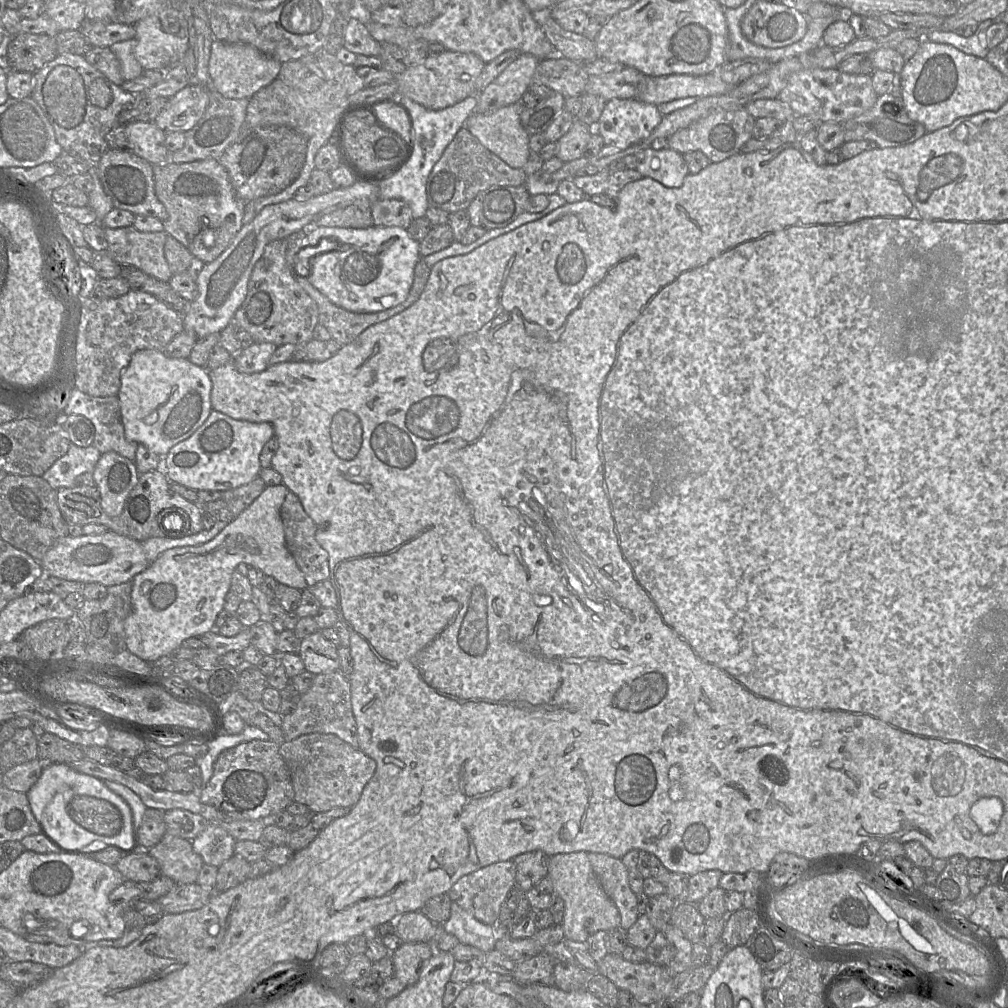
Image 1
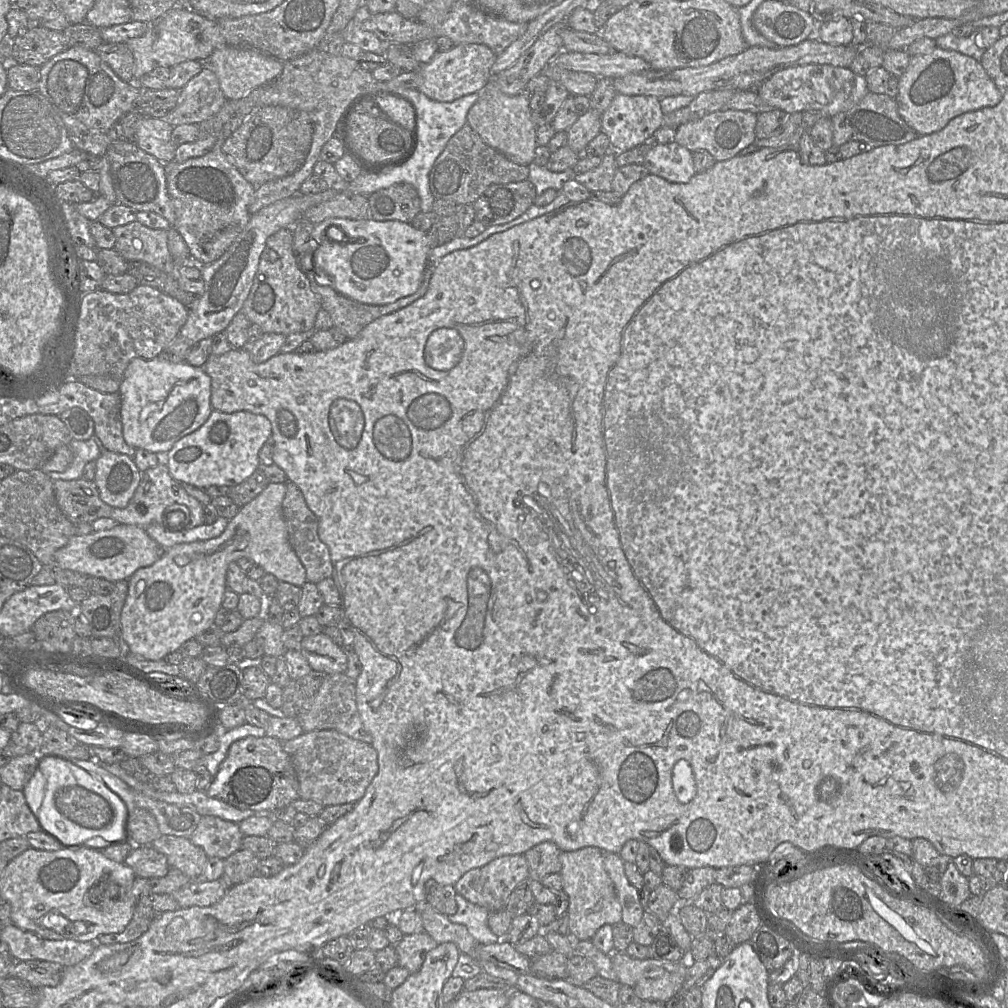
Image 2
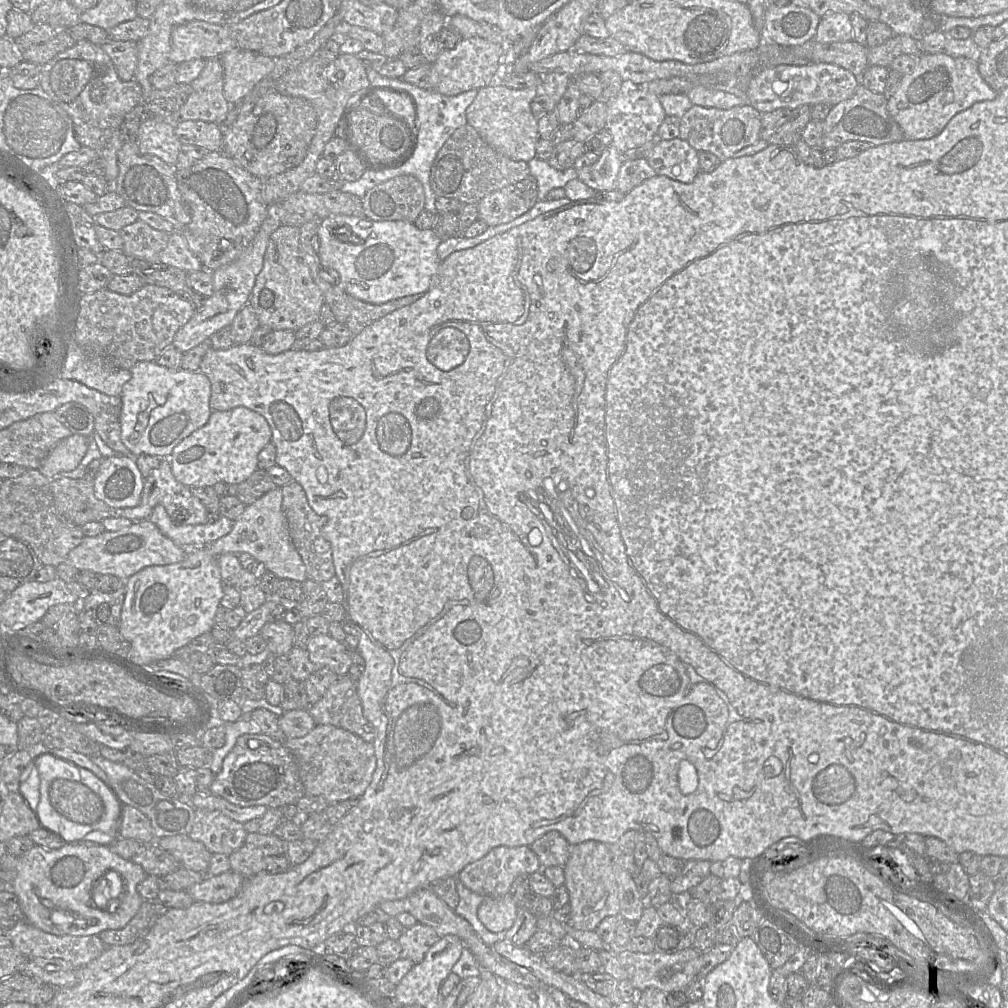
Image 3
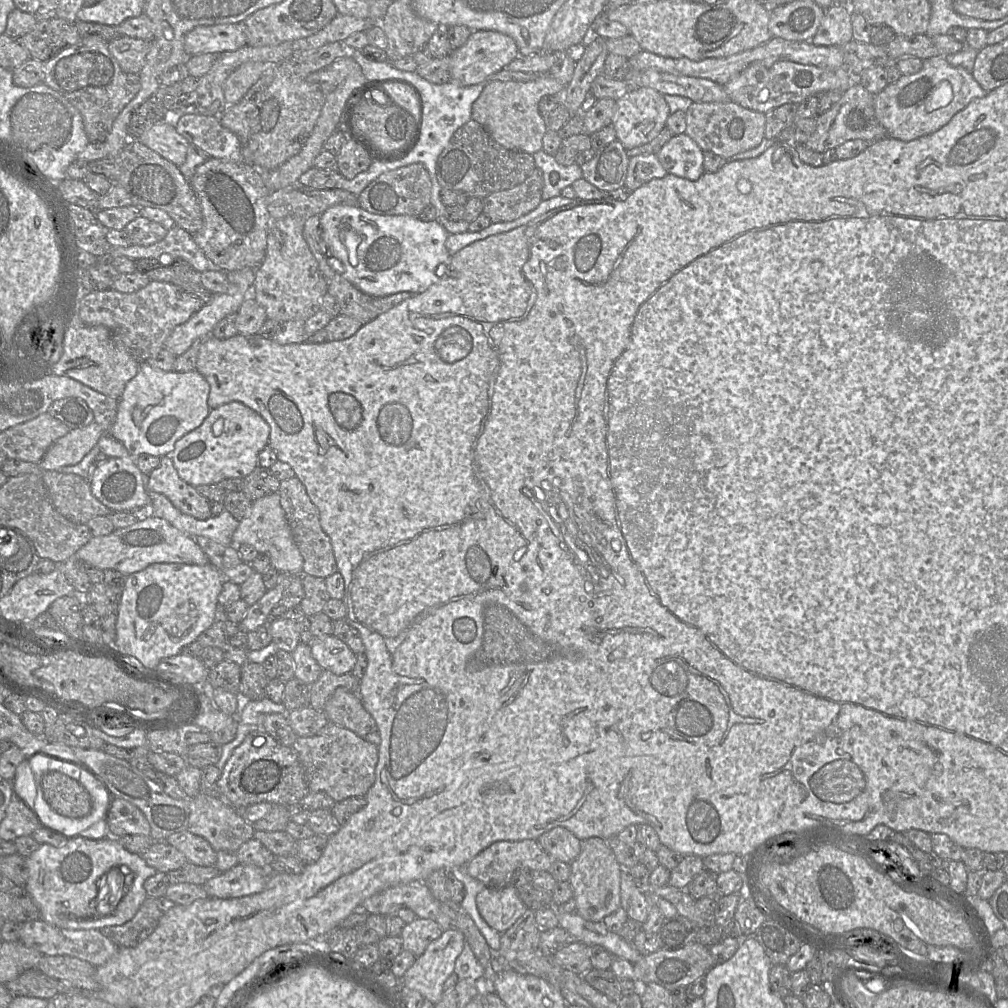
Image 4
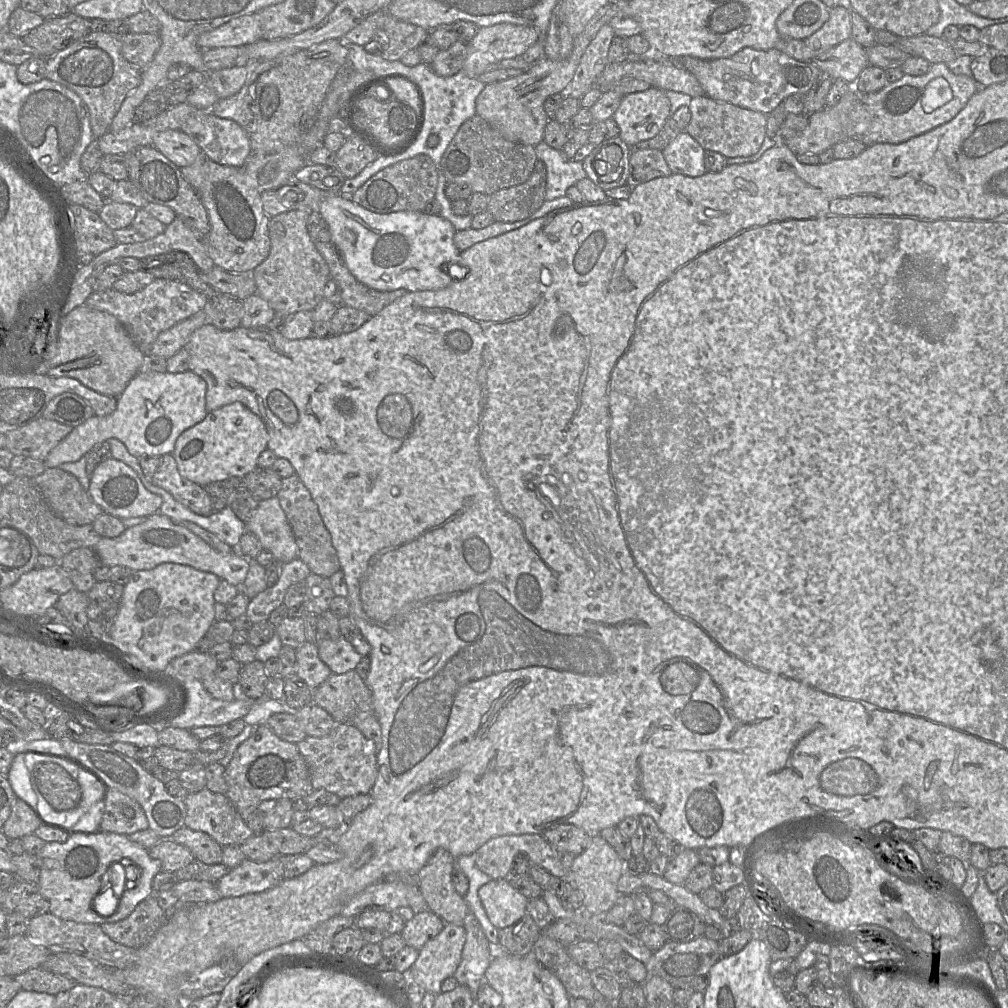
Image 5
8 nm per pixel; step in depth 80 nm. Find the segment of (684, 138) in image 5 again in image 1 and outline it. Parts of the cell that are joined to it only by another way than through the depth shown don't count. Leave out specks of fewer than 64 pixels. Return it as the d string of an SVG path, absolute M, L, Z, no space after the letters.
M648 147L636 153L636 170L643 176L652 178L668 188L682 186L689 174L683 155L671 149L654 150Z

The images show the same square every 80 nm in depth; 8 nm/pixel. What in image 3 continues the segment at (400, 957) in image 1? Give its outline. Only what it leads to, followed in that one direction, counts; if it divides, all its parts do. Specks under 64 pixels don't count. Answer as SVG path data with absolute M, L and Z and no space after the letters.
M419 922L410 928L405 928L398 940L401 945L401 958L418 964L439 939L433 928Z

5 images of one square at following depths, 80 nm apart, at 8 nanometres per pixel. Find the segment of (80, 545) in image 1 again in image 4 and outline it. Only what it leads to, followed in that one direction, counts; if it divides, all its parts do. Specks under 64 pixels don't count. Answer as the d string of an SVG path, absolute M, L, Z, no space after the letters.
M148 516L128 527L115 529L109 535L92 537L77 550L75 556L86 565L102 571L116 570L124 575L139 572L155 563L194 565L210 563L207 555L193 537L184 534L166 520L155 516Z

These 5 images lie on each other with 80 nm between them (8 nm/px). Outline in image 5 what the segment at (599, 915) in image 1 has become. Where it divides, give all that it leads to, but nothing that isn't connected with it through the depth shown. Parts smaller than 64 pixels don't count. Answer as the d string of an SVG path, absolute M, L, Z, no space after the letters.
M599 834L591 838L589 846L574 857L568 878L574 888L583 894L583 907L592 914L605 914L621 895L617 883L626 870L624 862L616 851Z

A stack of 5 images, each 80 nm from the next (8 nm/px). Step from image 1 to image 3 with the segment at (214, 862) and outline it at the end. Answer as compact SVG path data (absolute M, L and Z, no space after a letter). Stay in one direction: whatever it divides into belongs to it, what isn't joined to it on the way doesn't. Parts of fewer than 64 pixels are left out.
M195 809L189 837L201 842L211 854L230 856L245 844L247 834L242 823L220 811Z

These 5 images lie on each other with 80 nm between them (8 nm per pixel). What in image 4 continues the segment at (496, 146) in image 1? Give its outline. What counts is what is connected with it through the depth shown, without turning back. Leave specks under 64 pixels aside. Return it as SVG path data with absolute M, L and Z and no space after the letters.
M538 74L528 82L490 79L472 104L471 118L504 148L532 155L542 149L542 139L547 131L546 119L539 113L538 103L546 95L561 96L564 89L565 86L549 74Z

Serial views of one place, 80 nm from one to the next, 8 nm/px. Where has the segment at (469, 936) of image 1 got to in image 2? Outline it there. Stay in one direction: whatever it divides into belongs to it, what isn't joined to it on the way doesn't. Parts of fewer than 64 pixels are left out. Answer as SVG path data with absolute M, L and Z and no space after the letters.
M456 894L457 912L450 916L453 923L464 925L479 944L489 945L503 939L495 935L488 926L489 911Z

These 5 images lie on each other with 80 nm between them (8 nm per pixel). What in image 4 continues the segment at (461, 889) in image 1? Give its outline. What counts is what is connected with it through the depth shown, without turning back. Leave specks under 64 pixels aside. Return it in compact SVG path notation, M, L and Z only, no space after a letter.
M534 839L520 841L497 841L482 850L467 864L468 874L482 882L485 887L504 888L511 884L513 872L519 866L530 870L548 871L555 860Z

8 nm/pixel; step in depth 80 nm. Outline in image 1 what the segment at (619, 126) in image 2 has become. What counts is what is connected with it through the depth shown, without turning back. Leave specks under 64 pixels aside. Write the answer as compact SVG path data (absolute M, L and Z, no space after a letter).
M613 98L606 102L594 130L603 138L606 146L625 149L647 138L660 124L662 117L657 105L636 98Z

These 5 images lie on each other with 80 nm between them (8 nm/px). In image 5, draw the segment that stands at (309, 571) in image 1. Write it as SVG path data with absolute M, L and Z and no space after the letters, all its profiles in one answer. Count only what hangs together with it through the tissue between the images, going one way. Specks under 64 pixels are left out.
M294 474L283 478L281 489L276 496L292 528L298 546L298 558L309 567L312 573L323 577L329 578L339 571L341 565L332 545L330 532L320 516L317 504L299 477Z

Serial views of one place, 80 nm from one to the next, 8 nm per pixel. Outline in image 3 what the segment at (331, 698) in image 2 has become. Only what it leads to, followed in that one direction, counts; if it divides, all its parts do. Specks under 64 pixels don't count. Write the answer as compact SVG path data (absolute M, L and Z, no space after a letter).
M349 674L339 675L337 680L327 689L324 695L308 707L316 725L333 725L348 730L367 742L374 742L376 738L375 727L365 718L362 703L357 691L357 681Z

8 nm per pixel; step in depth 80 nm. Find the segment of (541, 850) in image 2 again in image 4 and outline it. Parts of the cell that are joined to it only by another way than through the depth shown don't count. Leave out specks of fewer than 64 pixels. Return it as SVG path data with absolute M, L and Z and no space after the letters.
M561 826L543 833L536 841L554 860L568 864L578 857L581 850L581 840Z

